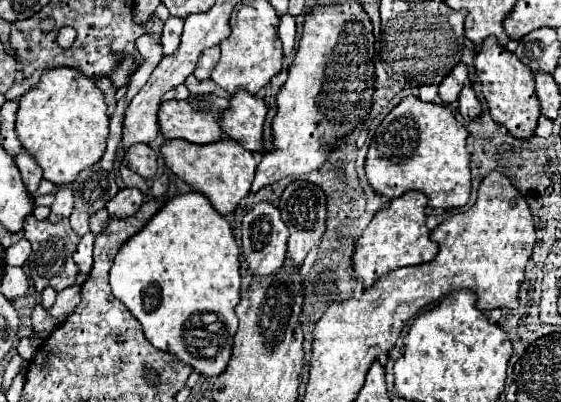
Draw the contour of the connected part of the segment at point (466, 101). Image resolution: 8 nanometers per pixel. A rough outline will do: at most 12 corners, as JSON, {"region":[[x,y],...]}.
{"region":[[471,85],[459,95],[463,119],[481,115],[481,103]]}

